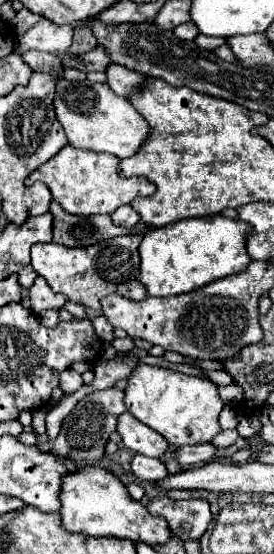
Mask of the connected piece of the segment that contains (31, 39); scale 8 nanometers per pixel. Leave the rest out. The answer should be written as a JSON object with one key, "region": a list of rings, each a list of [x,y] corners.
{"region":[[[42,19],[20,37],[16,49],[20,53],[28,49],[38,49],[54,55],[64,55],[70,49],[70,43],[72,43],[70,25],[56,25],[50,23],[48,19]]]}

